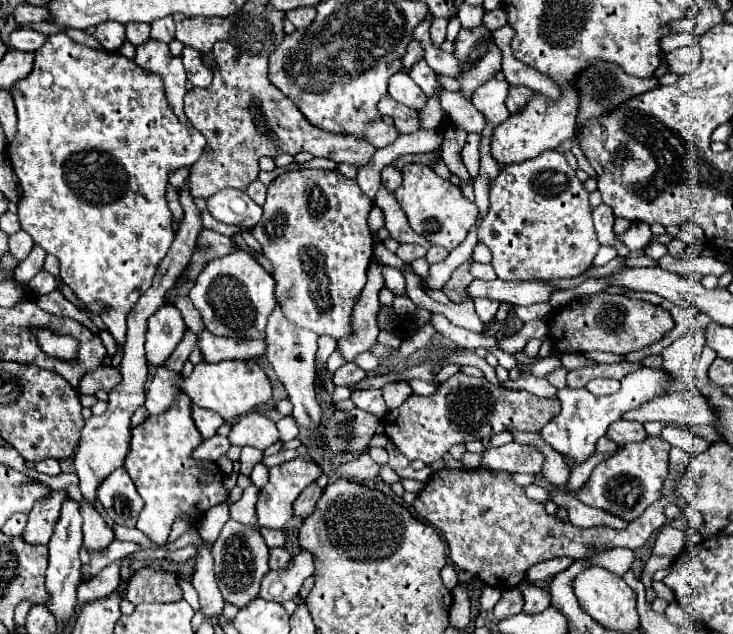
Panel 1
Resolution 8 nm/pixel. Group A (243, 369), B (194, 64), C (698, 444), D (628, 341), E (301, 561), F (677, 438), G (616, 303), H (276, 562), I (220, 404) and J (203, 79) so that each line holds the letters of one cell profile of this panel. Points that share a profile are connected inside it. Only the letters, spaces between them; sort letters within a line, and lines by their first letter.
A I
B J
C F
D G
E
H

